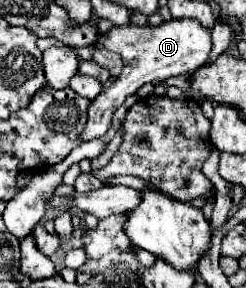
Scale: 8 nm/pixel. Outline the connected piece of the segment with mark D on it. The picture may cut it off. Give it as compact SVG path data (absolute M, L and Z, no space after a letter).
M169 19L163 21L159 27L151 25L123 25L113 27L107 35L97 39L97 45L117 51L123 59L123 71L113 85L109 85L103 93L99 93L89 109L87 109L87 123L79 135L79 141L91 141L95 137L103 137L111 127L111 117L115 109L125 101L125 97L133 95L143 83L159 83L171 75L187 75L193 69L201 67L209 53L211 53L211 31L205 29L195 19Z

